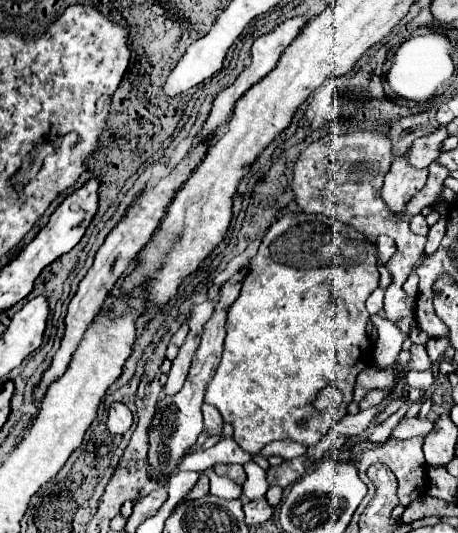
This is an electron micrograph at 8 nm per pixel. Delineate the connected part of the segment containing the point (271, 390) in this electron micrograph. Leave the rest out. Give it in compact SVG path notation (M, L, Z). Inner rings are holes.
M286 213L282 215L266 233L266 237L260 243L258 255L250 261L250 273L242 283L242 291L240 297L232 303L230 311L228 311L228 321L226 321L226 341L224 341L224 353L222 353L222 361L212 377L212 381L206 387L206 403L214 405L224 421L232 423L234 427L234 441L250 455L256 455L262 451L264 445L276 441L276 439L290 439L290 441L298 441L306 447L318 443L324 435L328 435L328 431L334 427L336 421L340 421L346 415L346 407L352 401L352 389L356 383L358 373L372 363L372 343L366 335L366 323L368 323L368 311L364 307L366 299L370 297L370 293L378 287L378 257L376 257L376 245L370 241L364 241L366 237L362 233L358 233L354 227L340 223L336 219L330 219L328 215L314 215L314 213ZM324 387L336 387L342 393L342 403L332 407L330 411L318 411L314 409L314 399L316 395L324 389Z

